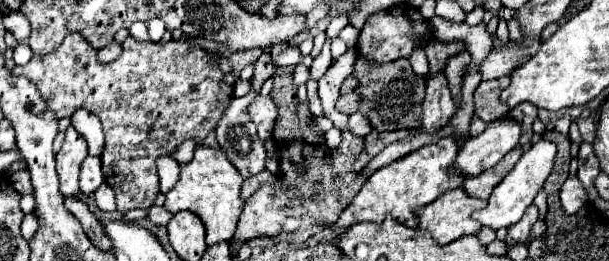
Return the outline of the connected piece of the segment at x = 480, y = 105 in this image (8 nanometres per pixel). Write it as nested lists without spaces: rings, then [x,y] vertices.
[[[505,74],[501,78],[495,80],[483,80],[479,84],[479,94],[475,92],[475,114],[485,120],[485,122],[493,122],[499,120],[501,116],[505,116],[509,112],[509,106],[505,102],[501,102],[501,90],[505,90],[511,82],[511,76]]]

